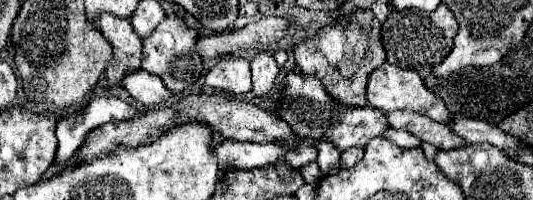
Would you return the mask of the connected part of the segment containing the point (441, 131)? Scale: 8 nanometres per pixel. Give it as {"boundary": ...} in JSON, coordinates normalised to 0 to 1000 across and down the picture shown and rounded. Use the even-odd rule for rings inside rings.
{"boundary":[[[735,555],[735,565],[720,565],[720,575],[724,575],[728,635],[758,645],[758,655],[773,665],[777,685],[784,685],[788,705],[818,725],[822,745],[852,745],[852,735],[874,725],[837,625],[811,605],[811,595],[795,585],[792,565],[780,565],[780,555]]]}

